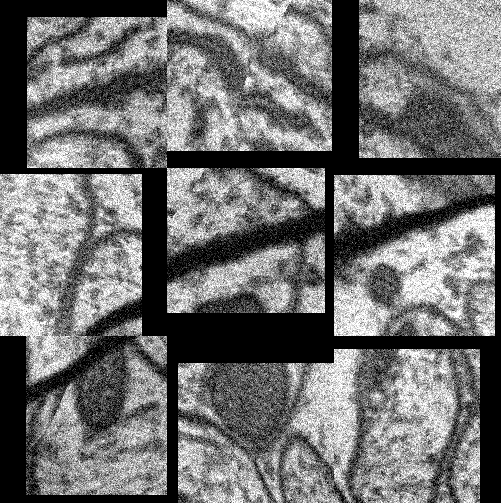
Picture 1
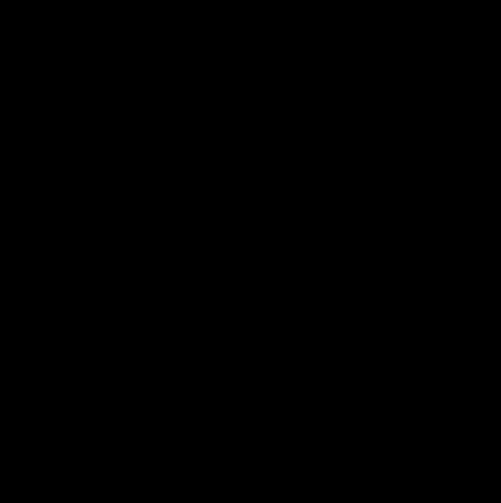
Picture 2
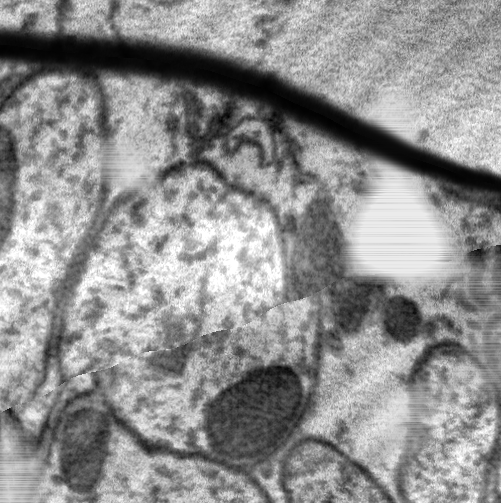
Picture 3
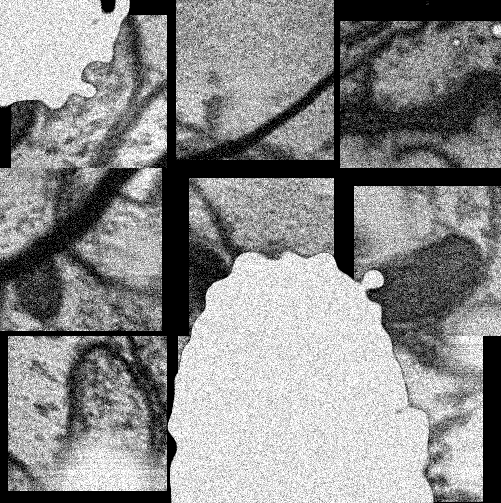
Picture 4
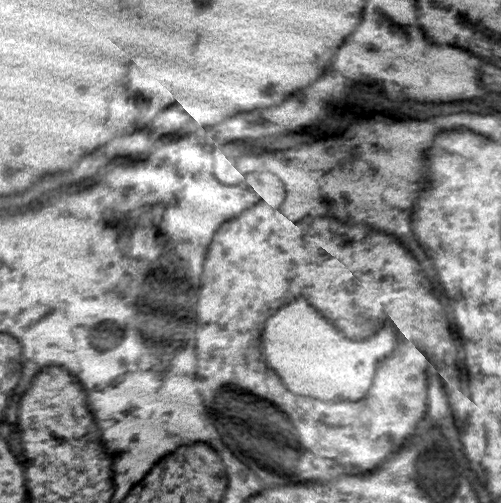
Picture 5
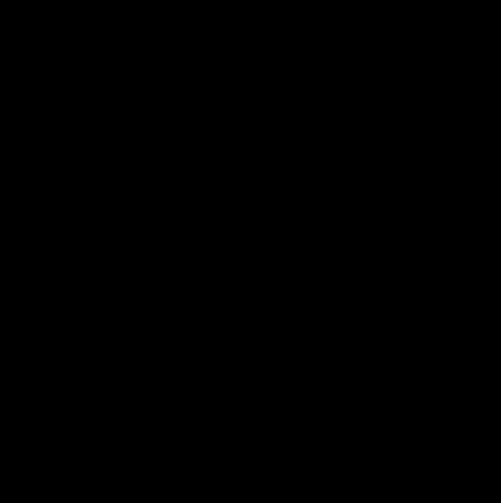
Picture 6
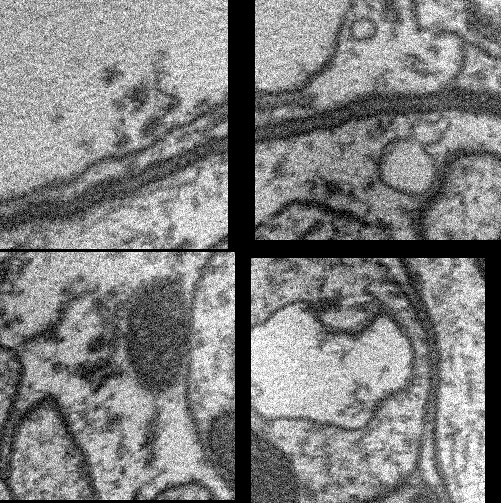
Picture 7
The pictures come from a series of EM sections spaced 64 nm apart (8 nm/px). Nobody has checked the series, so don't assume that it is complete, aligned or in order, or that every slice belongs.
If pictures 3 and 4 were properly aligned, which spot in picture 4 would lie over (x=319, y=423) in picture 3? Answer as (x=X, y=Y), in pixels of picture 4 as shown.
(x=498, y=281)

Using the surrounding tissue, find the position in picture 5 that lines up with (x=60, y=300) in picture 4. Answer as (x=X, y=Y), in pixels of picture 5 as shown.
(x=415, y=482)

